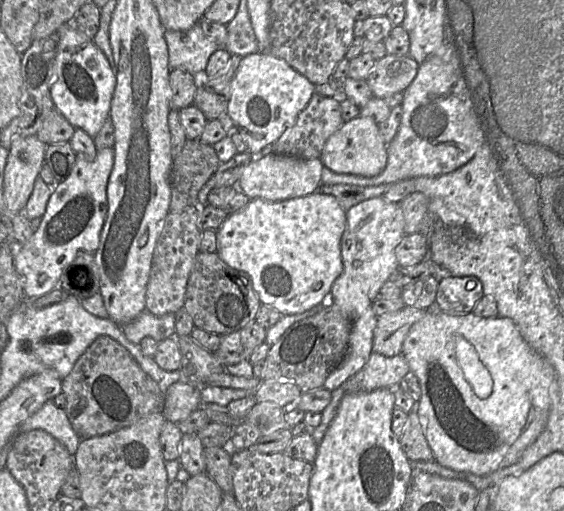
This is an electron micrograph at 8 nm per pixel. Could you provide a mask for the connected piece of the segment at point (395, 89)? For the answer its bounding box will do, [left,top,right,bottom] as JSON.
[367,54,418,99]

